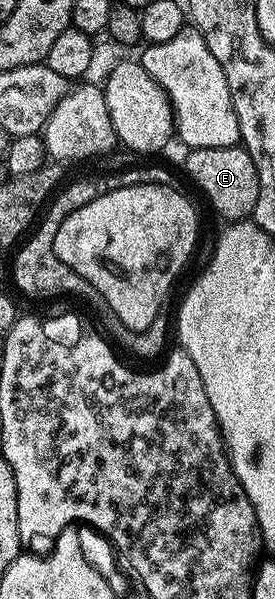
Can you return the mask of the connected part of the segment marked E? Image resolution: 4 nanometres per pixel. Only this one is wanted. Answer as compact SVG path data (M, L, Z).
M241 145L233 147L193 147L186 152L183 167L199 186L199 191L211 202L211 207L223 221L247 221L255 214L259 196L257 165Z

